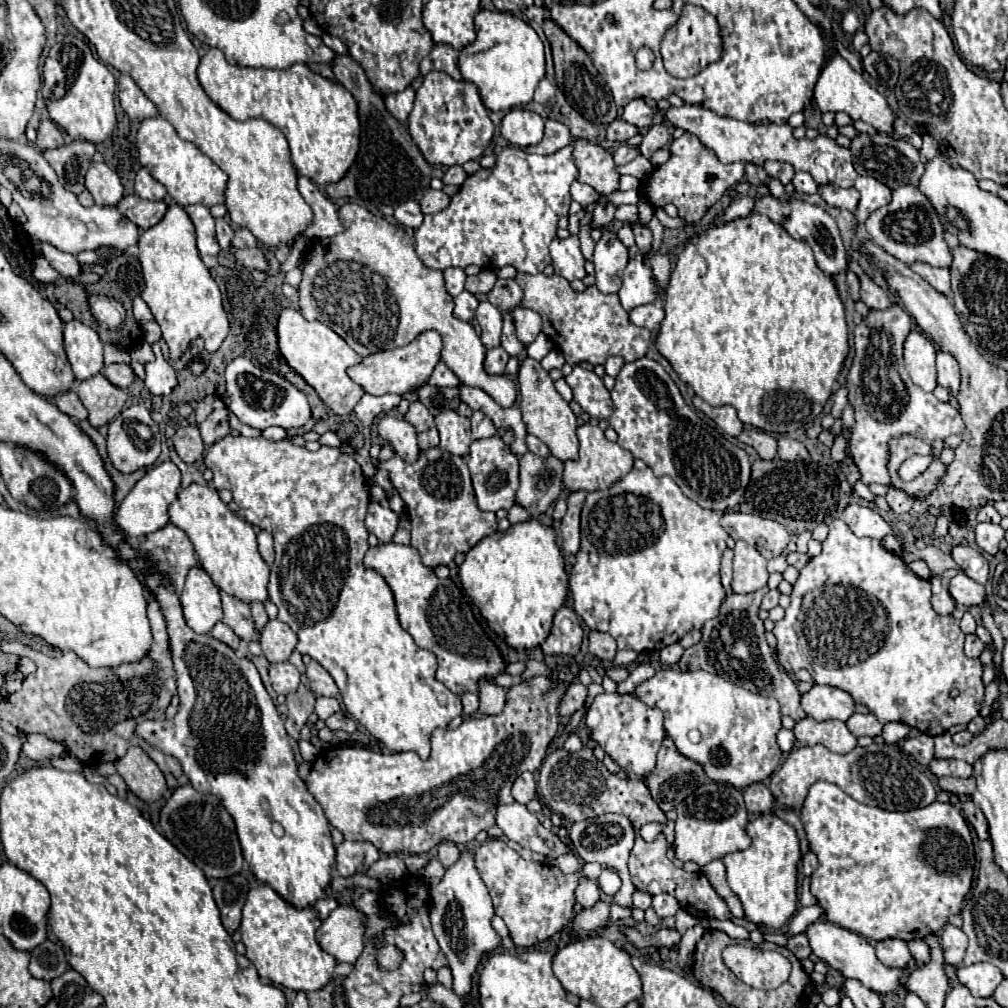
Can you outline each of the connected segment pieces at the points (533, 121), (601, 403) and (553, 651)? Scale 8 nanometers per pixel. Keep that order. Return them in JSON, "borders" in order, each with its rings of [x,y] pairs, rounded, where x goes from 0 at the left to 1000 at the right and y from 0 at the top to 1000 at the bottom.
{"borders":[[[[510,107],[496,121],[496,133],[514,147],[534,143],[540,133],[540,119],[526,109]]],[[[569,363],[567,371],[562,373],[563,383],[569,389],[569,397],[575,401],[577,409],[587,415],[605,415],[607,413],[607,395],[601,387],[597,375],[593,375],[587,367],[579,367]]],[[[558,601],[550,611],[546,631],[538,639],[542,651],[573,651],[579,625],[567,603]]]]}

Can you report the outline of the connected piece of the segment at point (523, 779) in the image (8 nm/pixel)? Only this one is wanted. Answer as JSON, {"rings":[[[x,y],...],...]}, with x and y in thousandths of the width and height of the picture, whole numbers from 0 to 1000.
{"rings":[[[518,766],[508,778],[508,790],[516,798],[524,798],[532,790],[532,776],[528,766]]]}

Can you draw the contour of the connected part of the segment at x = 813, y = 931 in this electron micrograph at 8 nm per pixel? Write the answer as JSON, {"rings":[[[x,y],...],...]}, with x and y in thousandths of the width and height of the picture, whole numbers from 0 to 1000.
{"rings":[[[808,915],[800,921],[800,929],[804,933],[806,944],[817,952],[823,960],[831,962],[837,970],[847,970],[851,972],[855,978],[859,978],[861,982],[873,984],[873,986],[881,986],[881,984],[889,984],[891,978],[895,976],[895,972],[899,970],[899,960],[883,960],[877,958],[867,944],[867,938],[849,925],[843,925],[831,917],[825,915]]]}

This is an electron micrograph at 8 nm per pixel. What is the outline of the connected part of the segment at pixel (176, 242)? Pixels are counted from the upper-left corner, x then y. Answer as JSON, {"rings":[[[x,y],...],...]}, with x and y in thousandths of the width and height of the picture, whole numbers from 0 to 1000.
{"rings":[[[167,202],[167,208],[163,216],[147,226],[139,234],[139,262],[141,262],[141,272],[143,272],[143,288],[141,288],[141,298],[149,304],[157,323],[161,325],[161,333],[169,345],[171,355],[177,355],[188,341],[190,335],[200,335],[202,345],[206,349],[214,349],[222,335],[226,333],[226,313],[220,306],[220,294],[216,288],[216,282],[210,278],[206,266],[200,262],[196,248],[194,248],[194,232],[192,232],[192,222],[188,214],[183,210],[181,204],[177,202]]]}

